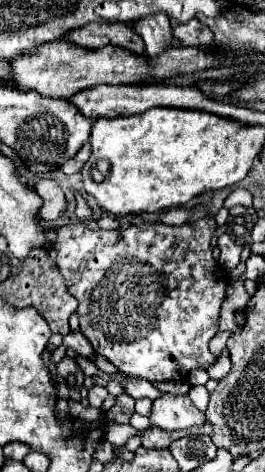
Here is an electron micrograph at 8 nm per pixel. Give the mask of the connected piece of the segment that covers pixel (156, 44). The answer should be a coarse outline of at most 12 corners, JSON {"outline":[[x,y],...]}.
{"outline":[[146,17],[134,29],[146,53],[158,57],[172,47],[168,17]]}

